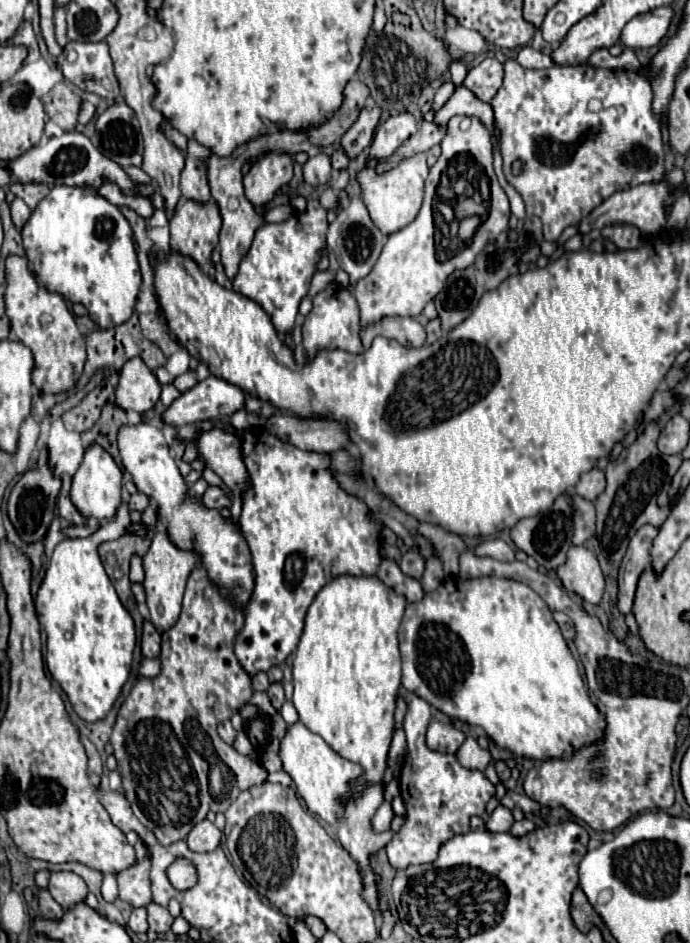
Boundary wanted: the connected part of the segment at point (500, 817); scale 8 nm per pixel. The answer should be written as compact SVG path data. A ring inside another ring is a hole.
M500 804L500 806L490 814L490 818L488 818L488 822L486 822L486 828L488 828L490 832L508 832L510 826L512 826L512 822L514 822L512 812L510 812L506 806Z

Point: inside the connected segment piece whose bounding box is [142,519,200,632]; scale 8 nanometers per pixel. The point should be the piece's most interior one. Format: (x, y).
(167, 566)

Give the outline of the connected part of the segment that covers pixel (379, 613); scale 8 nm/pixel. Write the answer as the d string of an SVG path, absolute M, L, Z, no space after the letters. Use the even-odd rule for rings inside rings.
M342 574L314 598L294 652L292 702L300 714L300 722L320 734L342 758L358 762L364 768L364 776L352 784L354 792L364 782L380 782L386 770L402 676L398 626L404 608L406 598L394 594L378 576Z

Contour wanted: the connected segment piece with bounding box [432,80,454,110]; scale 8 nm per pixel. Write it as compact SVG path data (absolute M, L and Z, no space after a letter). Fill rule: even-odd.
M448 80L448 82L444 82L442 86L440 86L440 90L436 92L436 96L434 96L434 104L432 104L432 108L434 110L438 110L450 96L452 96L452 92L454 92L454 84Z

